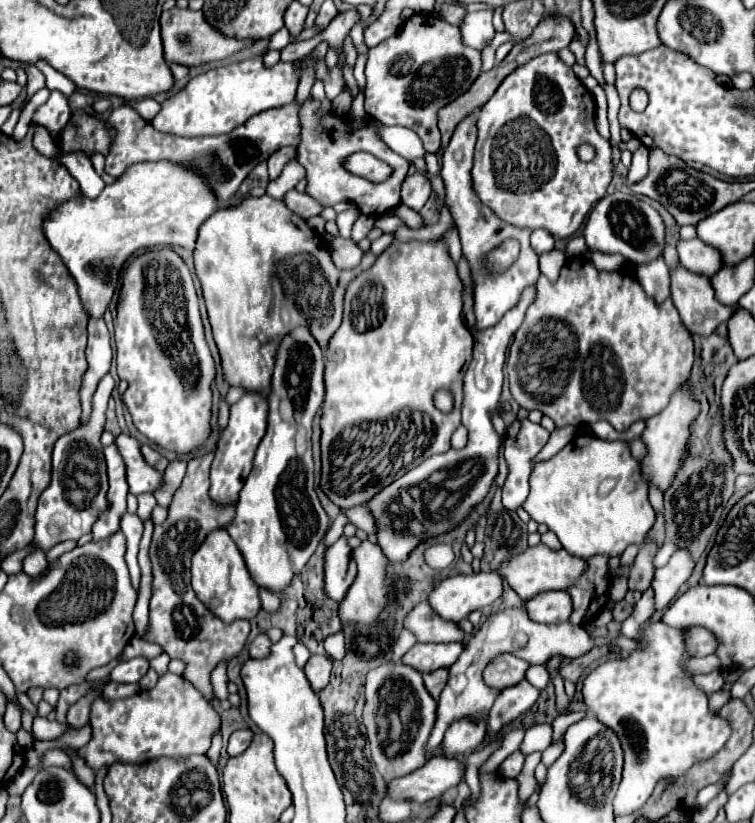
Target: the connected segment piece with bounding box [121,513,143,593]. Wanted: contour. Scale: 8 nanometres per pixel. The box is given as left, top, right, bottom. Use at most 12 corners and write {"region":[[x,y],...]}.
{"region":[[135,513],[121,517],[127,537],[127,565],[133,589],[139,593],[141,569],[137,563],[143,521]]}

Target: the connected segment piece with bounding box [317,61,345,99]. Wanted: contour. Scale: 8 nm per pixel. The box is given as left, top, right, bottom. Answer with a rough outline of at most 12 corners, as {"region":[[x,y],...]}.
{"region":[[317,63],[317,77],[325,81],[325,93],[335,99],[345,81],[339,67],[327,71]]}

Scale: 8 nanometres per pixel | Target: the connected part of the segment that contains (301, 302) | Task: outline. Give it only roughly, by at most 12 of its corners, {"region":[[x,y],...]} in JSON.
{"region":[[271,195],[205,219],[195,273],[229,385],[269,393],[277,345],[327,345],[343,295]]}

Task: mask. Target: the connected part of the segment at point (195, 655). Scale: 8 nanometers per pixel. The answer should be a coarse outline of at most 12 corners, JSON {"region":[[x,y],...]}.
{"region":[[214,454],[195,457],[155,525],[145,641],[187,665],[211,701],[211,671],[245,645],[191,589],[191,557],[235,505],[209,497]]}

